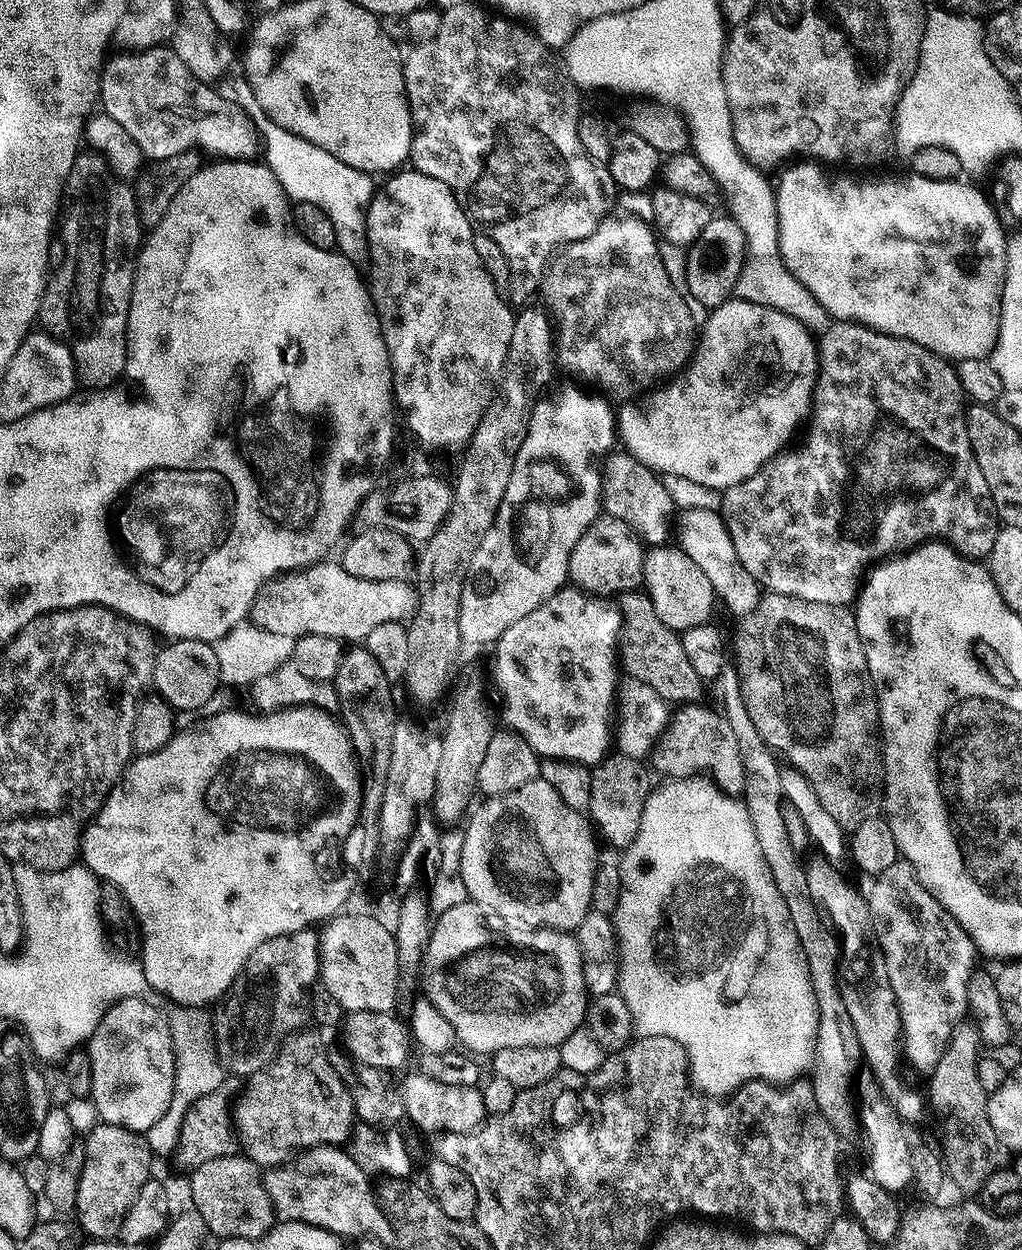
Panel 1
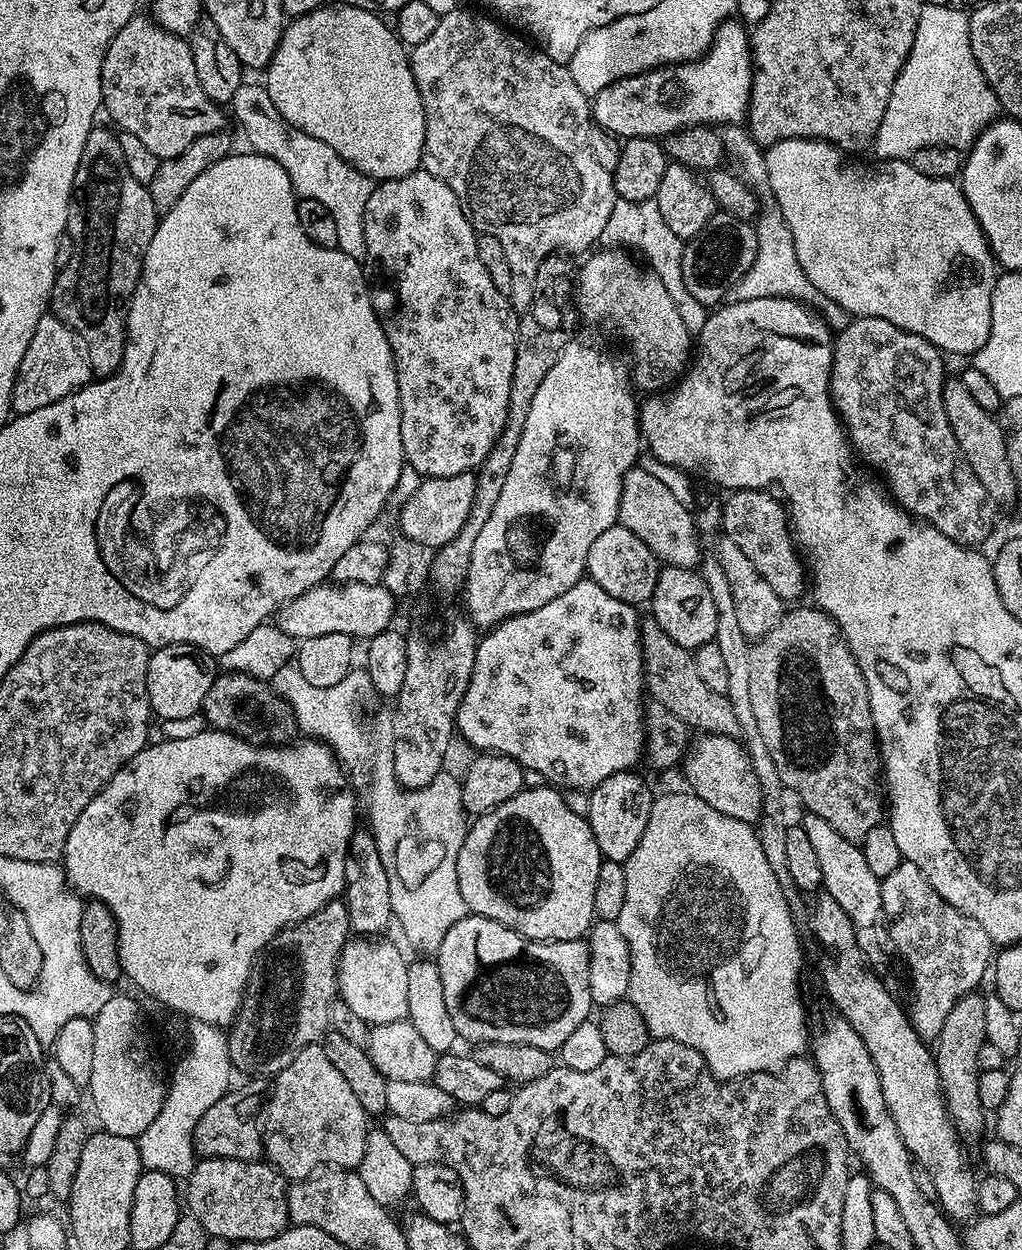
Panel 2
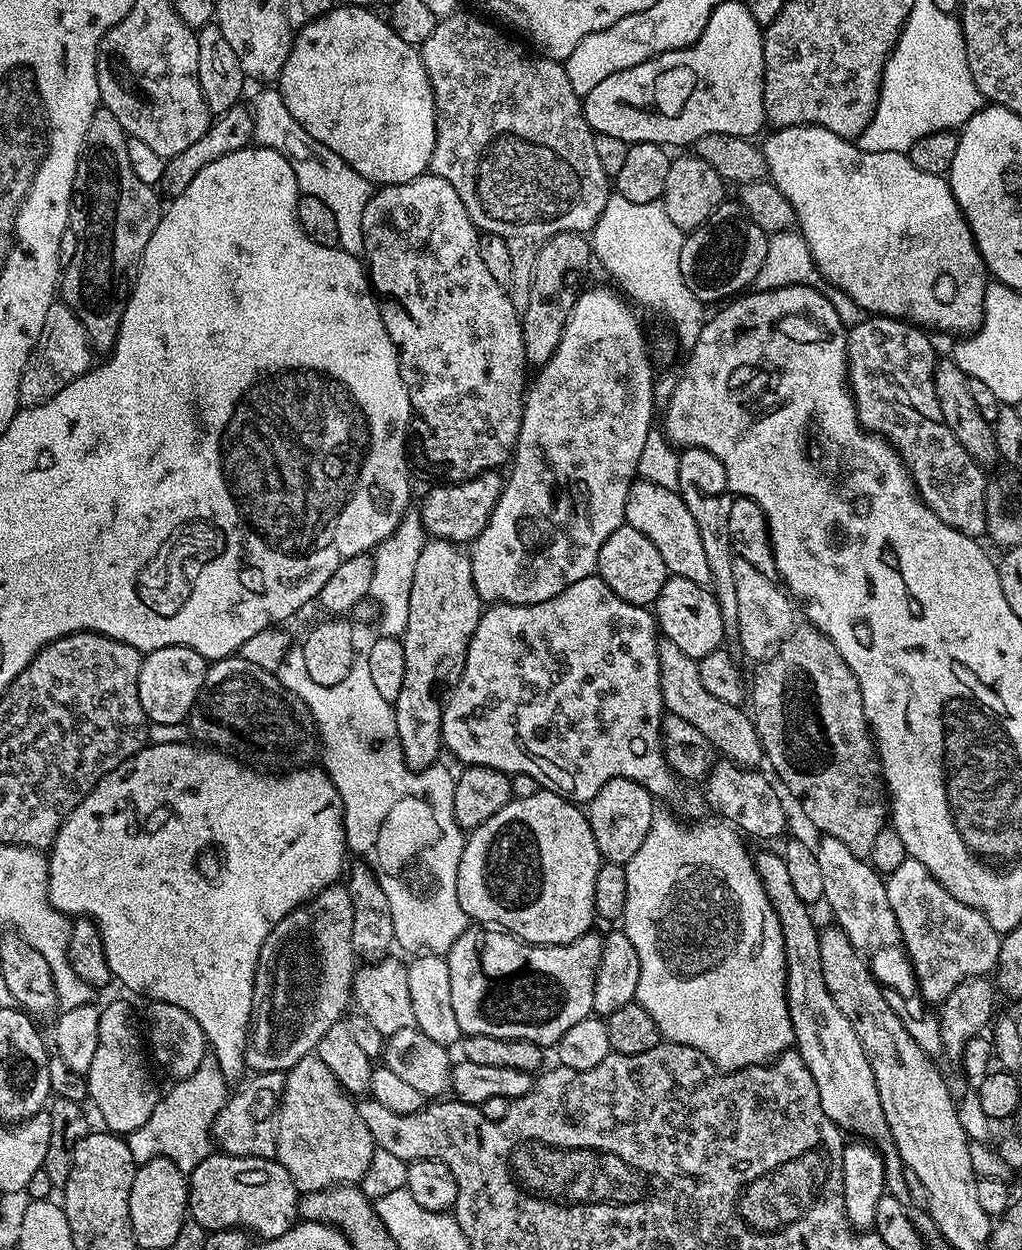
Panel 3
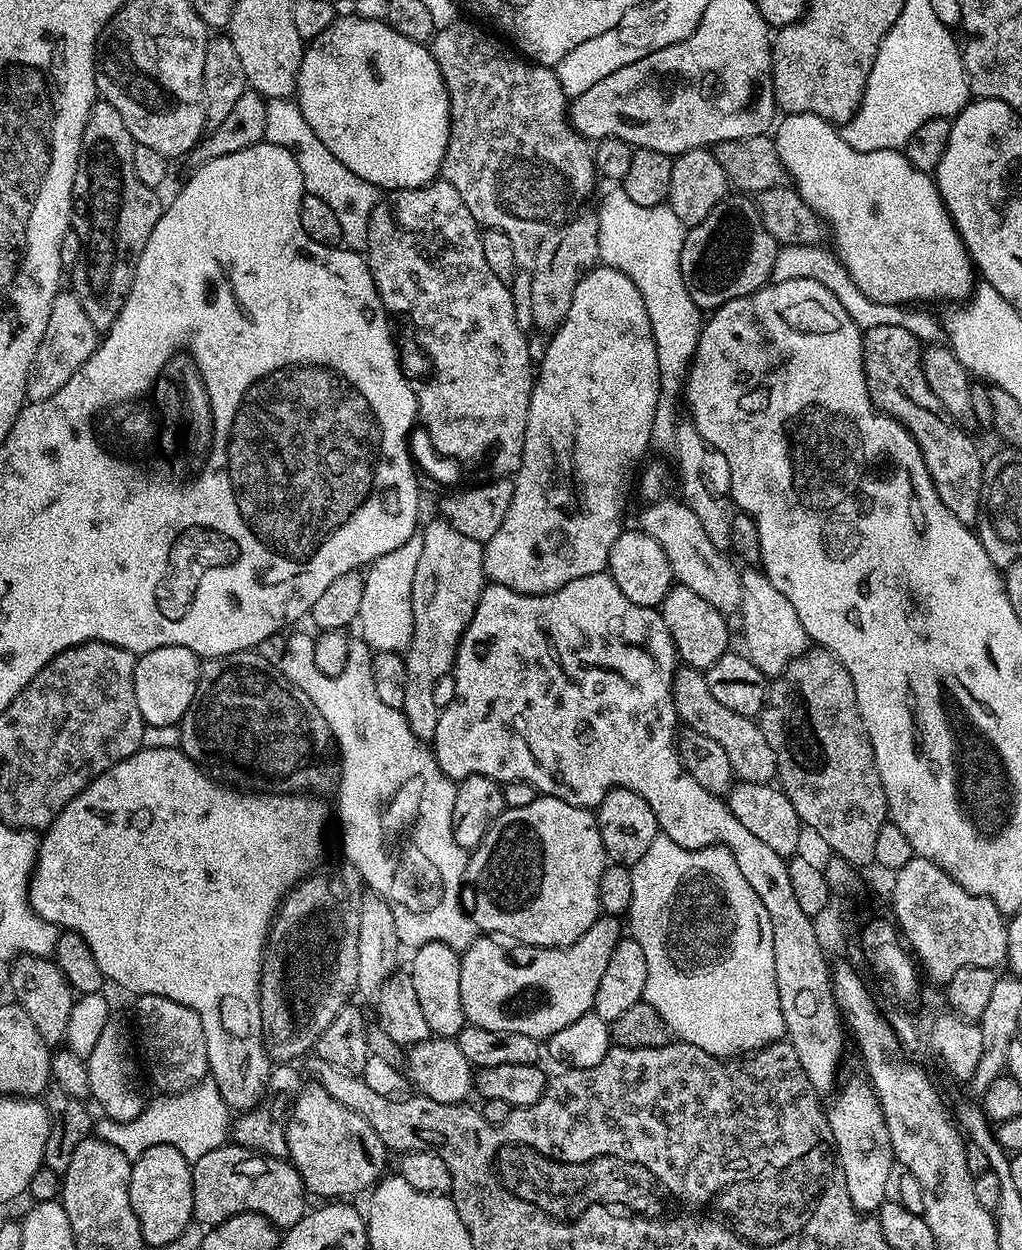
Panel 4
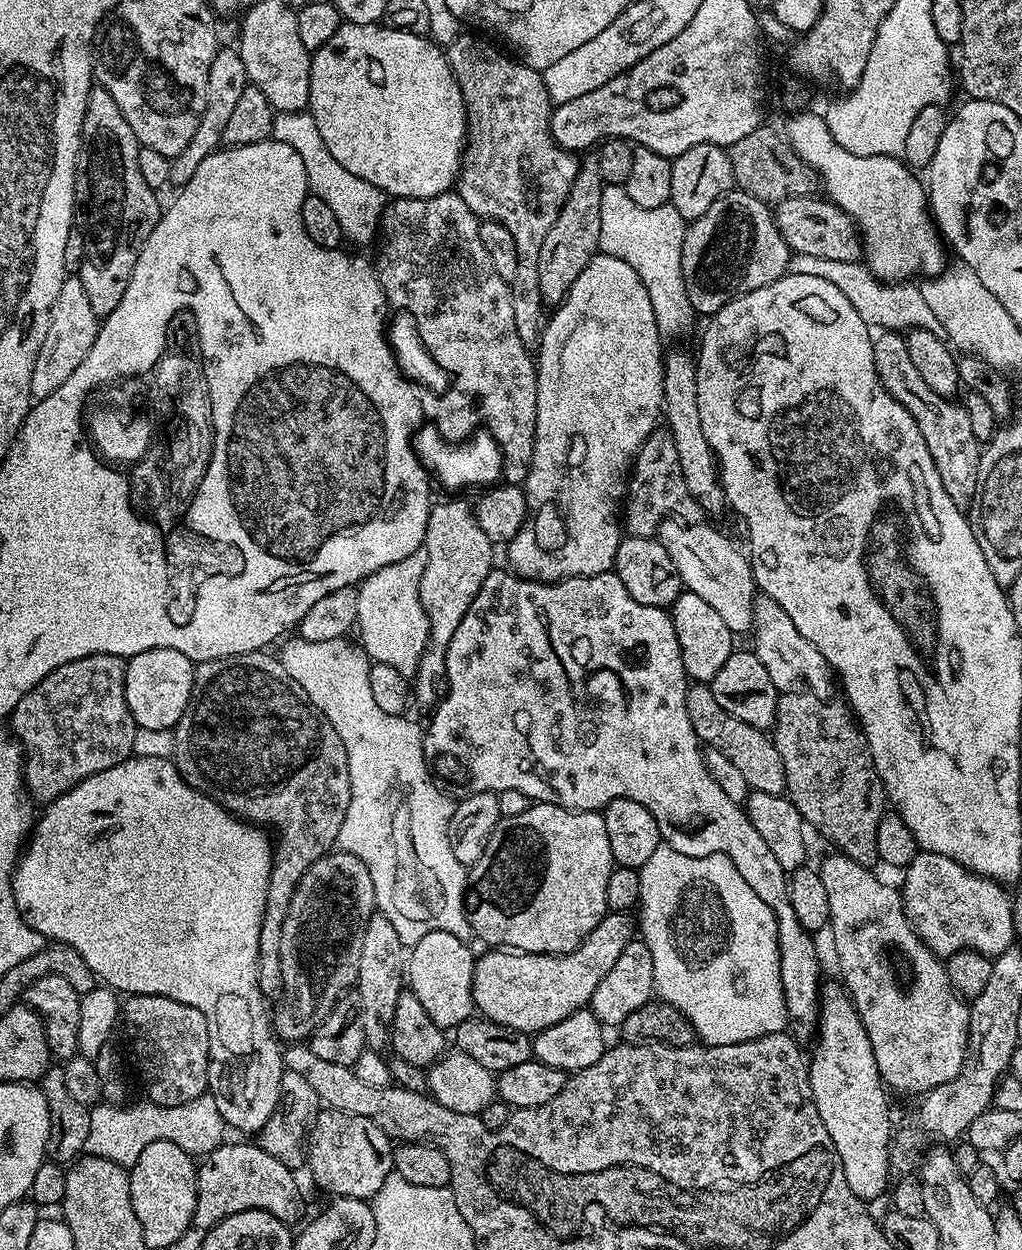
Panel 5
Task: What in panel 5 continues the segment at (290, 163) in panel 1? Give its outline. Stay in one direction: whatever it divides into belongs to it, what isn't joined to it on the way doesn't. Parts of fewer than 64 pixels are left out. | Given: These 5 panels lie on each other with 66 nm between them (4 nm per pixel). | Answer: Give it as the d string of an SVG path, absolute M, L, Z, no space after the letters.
M305 110L277 114L271 139L291 146L298 158L302 158L302 166L306 166L309 193L322 198L322 202L326 202L326 206L334 210L334 215L342 225L344 239L349 245L368 244L371 240L373 243L377 239L380 215L384 213L386 203L384 193L378 190L378 186L370 186L370 182L350 174L350 170L346 170L335 160L334 154L326 150L326 142L322 142L322 134L318 134L318 122L314 122L311 112Z

